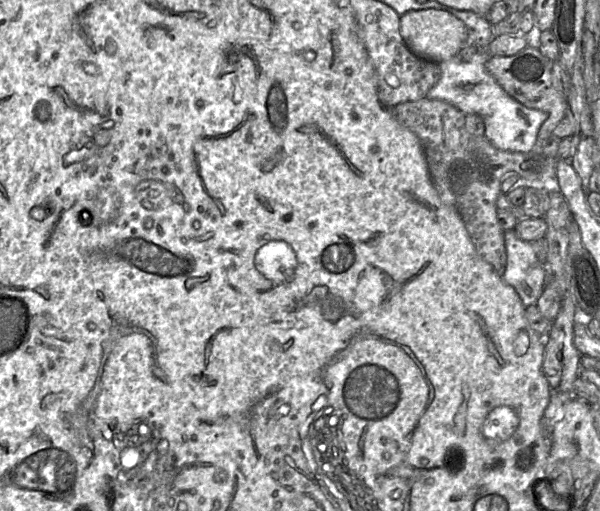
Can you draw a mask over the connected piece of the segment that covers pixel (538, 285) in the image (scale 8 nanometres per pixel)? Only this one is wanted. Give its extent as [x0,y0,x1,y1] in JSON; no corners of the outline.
[502,229,547,307]

